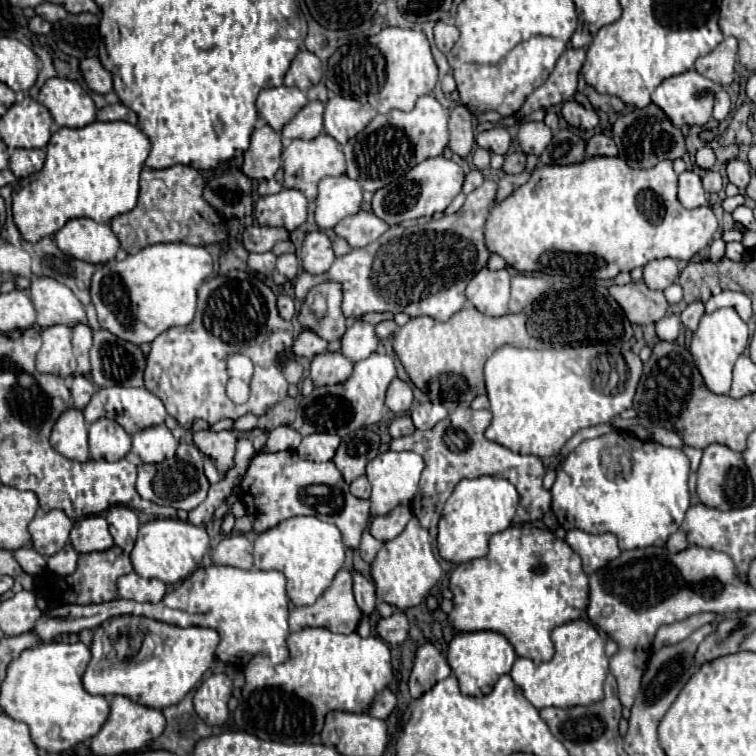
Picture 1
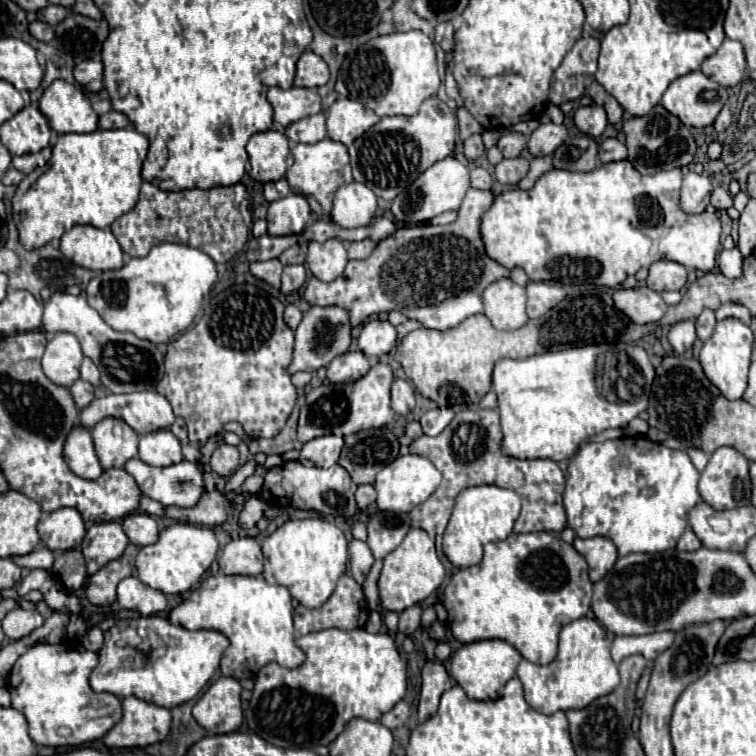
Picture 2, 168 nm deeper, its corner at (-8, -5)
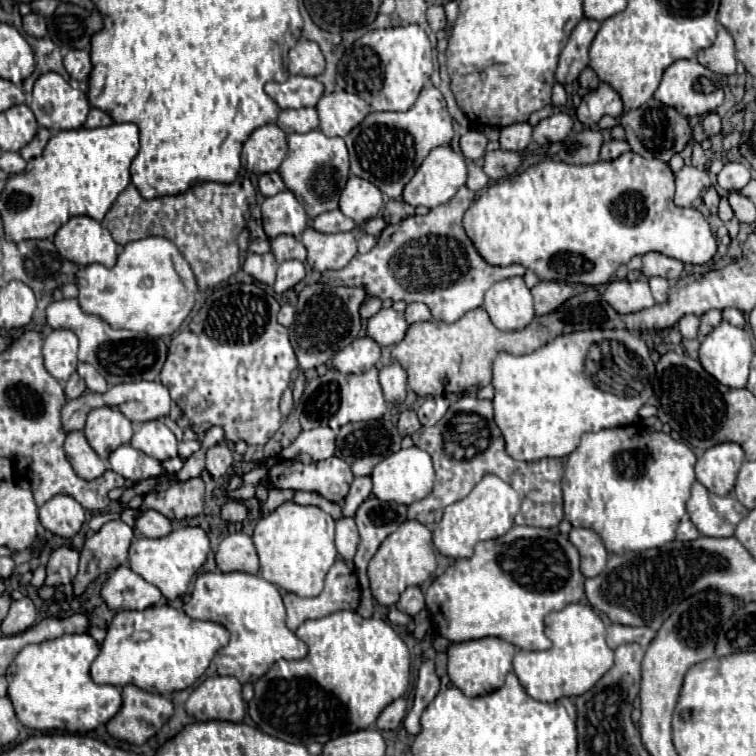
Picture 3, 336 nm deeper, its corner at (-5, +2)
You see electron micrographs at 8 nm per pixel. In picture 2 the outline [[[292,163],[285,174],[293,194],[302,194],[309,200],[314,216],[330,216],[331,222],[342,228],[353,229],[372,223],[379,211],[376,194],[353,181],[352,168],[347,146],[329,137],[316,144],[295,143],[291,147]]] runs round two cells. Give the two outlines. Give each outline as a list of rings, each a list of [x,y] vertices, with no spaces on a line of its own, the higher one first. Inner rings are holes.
[[[329,137],[316,144],[295,143],[291,147],[292,163],[285,174],[293,194],[302,194],[309,200],[314,216],[329,216],[336,190],[353,181],[352,168],[347,146]]]
[[[356,181],[340,186],[333,197],[333,206],[329,216],[331,222],[342,228],[353,229],[372,223],[379,211],[376,194]]]

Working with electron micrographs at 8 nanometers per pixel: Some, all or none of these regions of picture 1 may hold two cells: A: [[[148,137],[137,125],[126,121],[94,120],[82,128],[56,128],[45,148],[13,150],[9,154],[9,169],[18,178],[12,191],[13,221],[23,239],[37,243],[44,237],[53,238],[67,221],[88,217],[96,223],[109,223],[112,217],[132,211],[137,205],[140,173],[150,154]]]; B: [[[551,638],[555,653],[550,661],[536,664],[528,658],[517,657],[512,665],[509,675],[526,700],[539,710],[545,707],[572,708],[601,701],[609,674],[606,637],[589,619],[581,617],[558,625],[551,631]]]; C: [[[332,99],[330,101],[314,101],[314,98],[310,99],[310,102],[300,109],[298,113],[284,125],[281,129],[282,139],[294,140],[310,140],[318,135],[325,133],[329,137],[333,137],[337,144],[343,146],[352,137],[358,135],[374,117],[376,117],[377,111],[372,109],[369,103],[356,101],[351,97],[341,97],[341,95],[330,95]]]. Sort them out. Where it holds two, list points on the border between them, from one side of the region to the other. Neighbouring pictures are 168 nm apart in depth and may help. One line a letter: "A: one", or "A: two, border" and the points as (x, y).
A: two, border (45, 148), (41, 168), (18, 179)
B: one
C: two, border (324, 101), (322, 116), (323, 132)

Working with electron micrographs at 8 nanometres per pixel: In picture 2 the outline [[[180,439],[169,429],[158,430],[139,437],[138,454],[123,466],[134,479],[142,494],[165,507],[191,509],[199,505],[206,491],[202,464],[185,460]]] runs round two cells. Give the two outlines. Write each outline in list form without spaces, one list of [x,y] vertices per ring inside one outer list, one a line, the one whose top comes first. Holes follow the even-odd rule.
[[[169,429],[139,437],[137,459],[155,467],[172,466],[184,459],[180,439]]]
[[[135,457],[128,460],[123,468],[134,477],[144,496],[160,502],[165,507],[191,509],[199,505],[200,498],[207,493],[204,476],[202,476],[204,468],[202,464],[195,461],[183,459],[172,466],[155,467],[145,464]]]

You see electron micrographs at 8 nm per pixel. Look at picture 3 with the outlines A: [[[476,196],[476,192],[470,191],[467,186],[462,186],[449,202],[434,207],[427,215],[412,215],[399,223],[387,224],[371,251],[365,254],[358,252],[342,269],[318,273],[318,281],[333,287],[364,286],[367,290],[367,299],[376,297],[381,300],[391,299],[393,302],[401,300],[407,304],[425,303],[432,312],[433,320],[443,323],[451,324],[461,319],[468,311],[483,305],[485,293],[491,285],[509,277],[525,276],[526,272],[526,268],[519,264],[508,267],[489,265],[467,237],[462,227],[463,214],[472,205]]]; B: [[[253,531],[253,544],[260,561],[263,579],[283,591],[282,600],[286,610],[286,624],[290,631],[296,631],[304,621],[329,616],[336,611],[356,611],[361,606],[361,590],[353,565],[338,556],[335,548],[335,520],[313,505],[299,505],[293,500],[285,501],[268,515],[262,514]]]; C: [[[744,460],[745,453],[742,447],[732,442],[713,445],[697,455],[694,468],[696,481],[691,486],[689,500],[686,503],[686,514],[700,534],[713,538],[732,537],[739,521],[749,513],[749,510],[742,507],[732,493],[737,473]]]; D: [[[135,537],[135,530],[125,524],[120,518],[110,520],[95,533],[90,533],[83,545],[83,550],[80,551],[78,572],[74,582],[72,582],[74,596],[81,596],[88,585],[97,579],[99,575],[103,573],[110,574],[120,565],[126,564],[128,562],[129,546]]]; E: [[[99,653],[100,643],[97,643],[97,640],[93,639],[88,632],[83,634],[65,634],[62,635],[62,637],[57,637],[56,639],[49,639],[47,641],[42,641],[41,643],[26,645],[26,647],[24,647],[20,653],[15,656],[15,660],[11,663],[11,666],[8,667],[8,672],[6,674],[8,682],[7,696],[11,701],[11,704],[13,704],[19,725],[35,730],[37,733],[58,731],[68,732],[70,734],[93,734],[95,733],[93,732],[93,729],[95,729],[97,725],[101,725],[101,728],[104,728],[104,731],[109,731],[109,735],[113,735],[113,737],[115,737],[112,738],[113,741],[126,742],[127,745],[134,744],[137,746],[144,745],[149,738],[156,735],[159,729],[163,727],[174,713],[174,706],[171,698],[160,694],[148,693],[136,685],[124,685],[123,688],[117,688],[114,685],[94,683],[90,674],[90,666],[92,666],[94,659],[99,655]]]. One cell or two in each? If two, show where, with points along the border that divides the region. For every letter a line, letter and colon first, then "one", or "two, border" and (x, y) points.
A: one
B: two, border (339, 557), (326, 572), (323, 585), (316, 595), (305, 597), (294, 592), (283, 592)
C: two, border (696, 481), (717, 494), (731, 493)
D: one
E: two, border (120, 688), (121, 704), (119, 709), (104, 727)

